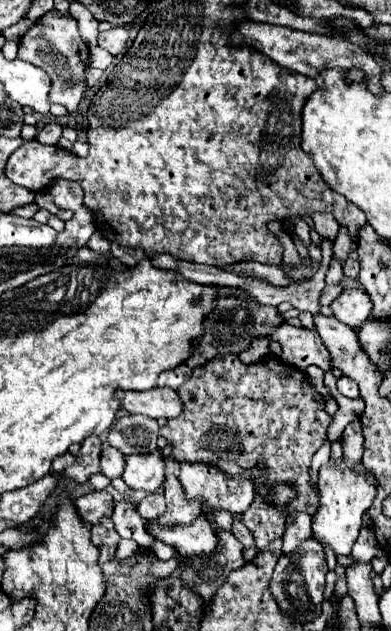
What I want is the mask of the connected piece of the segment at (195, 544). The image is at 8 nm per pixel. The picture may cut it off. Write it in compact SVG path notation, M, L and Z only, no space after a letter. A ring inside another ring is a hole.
M199 516L191 524L157 524L155 520L145 522L147 534L173 546L181 556L207 556L217 546L217 536L209 520Z

